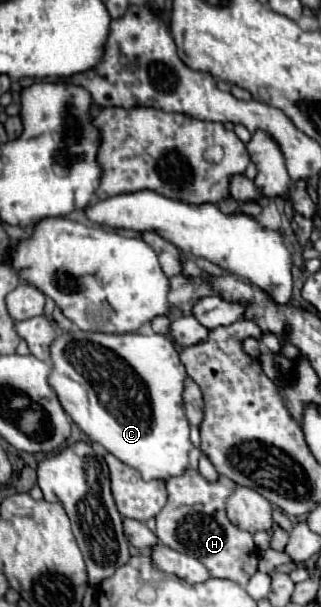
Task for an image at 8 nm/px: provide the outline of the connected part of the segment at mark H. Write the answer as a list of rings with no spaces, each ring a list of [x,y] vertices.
[[[187,469],[185,475],[169,479],[169,499],[157,515],[155,535],[163,545],[199,559],[213,577],[231,579],[245,587],[251,575],[257,573],[259,555],[251,533],[237,529],[225,515],[225,499],[233,493],[233,487],[237,485],[225,477],[219,477],[217,483],[207,483],[199,471],[193,469]]]

